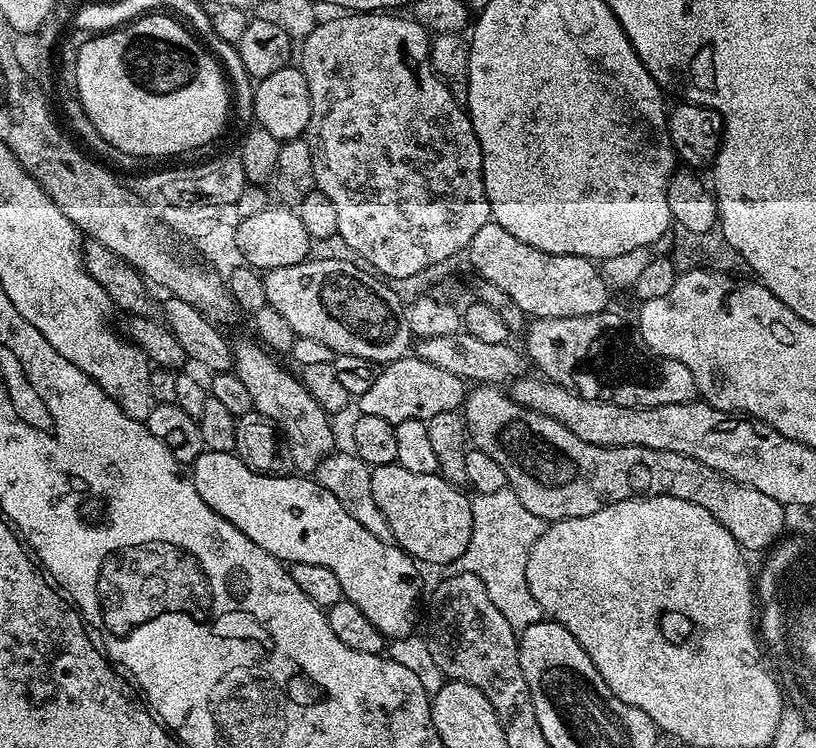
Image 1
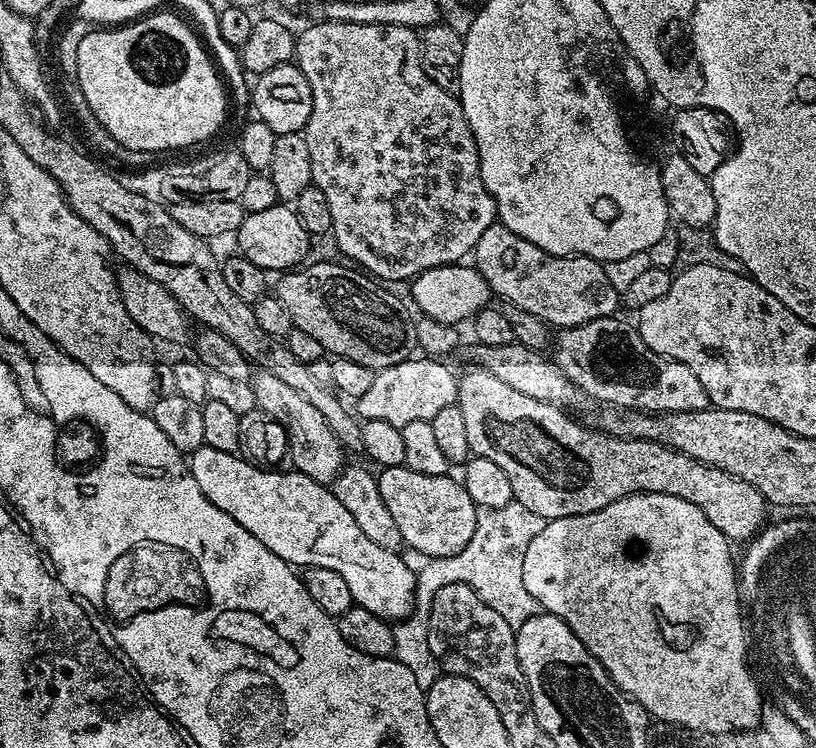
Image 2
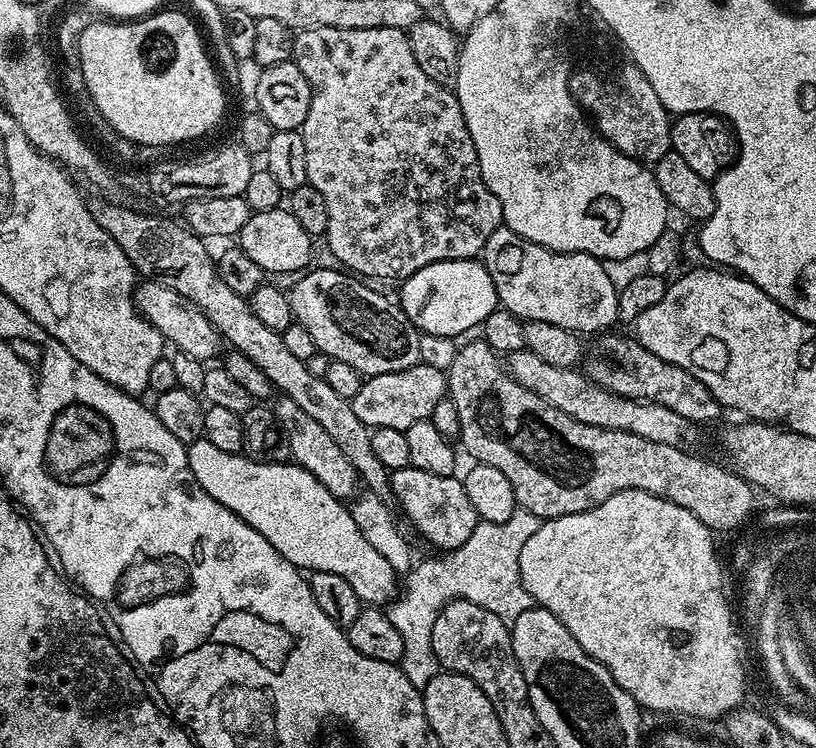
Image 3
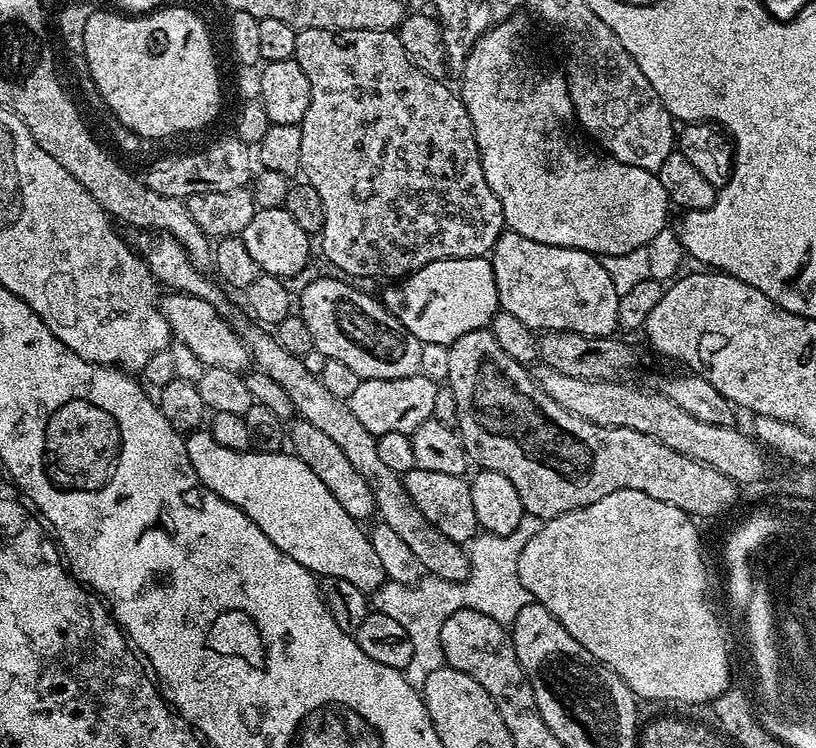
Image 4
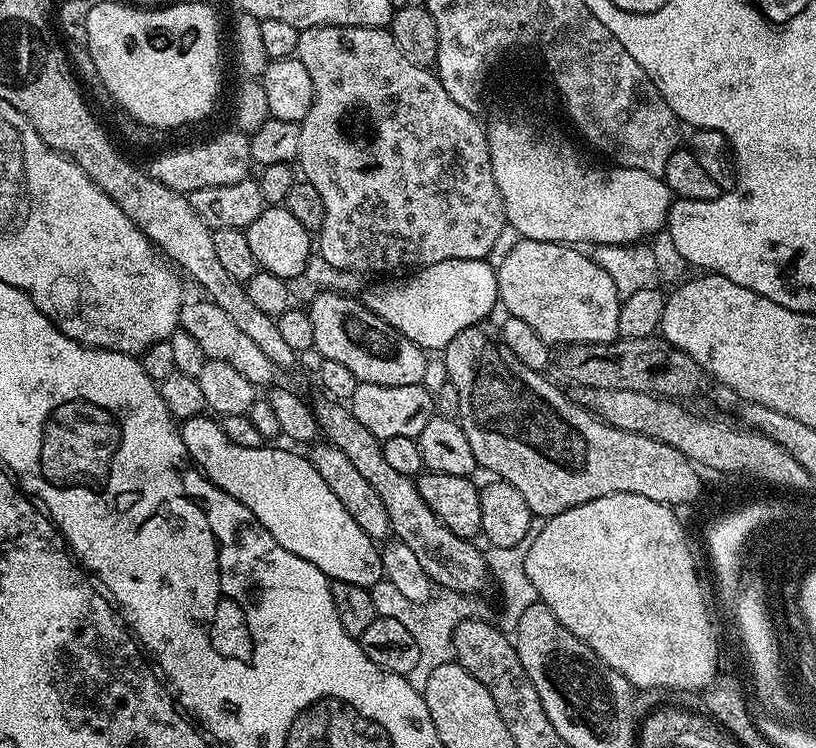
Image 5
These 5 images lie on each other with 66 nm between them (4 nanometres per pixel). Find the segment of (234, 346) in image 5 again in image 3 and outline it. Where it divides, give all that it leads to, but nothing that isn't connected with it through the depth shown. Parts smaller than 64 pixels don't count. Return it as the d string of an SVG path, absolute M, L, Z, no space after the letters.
M144 278L134 289L134 299L140 315L150 322L150 326L154 326L164 335L165 341L171 347L173 344L176 352L185 352L190 358L198 358L205 362L212 362L216 355L221 355L222 337L219 330L212 325L210 318L206 318L202 309L194 306L190 298L182 298L178 290L170 290L170 286L162 282Z

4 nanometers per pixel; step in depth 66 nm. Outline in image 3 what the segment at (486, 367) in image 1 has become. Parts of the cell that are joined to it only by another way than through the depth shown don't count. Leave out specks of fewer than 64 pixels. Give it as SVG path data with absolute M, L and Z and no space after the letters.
M527 348L517 352L507 353L506 367L508 373L526 390L538 394L550 406L562 410L562 414L570 414L570 418L578 418L578 422L586 422L586 426L613 428L630 434L638 434L642 438L650 438L650 442L662 442L662 446L674 446L685 450L693 447L696 440L697 425L687 420L666 406L651 404L645 400L631 400L614 394L609 388L603 388L594 383L583 371L576 368L559 368L550 366L538 358L538 354Z

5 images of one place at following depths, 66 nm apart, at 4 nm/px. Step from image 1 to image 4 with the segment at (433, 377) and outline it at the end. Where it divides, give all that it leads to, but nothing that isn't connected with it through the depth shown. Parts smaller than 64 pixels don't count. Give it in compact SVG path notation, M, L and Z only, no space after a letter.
M422 375L406 378L370 378L361 380L347 400L358 422L370 430L372 436L382 434L411 434L422 422L434 417L434 398L438 398L437 381Z

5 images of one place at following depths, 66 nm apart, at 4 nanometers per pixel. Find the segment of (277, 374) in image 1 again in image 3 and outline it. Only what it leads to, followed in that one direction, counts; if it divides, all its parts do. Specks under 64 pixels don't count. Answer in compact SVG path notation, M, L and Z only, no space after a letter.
M281 395L279 399L275 401L274 411L283 439L286 441L286 448L288 444L288 452L292 455L289 457L306 470L310 470L310 474L314 474L314 478L318 478L318 482L322 482L322 486L330 490L330 494L343 501L355 497L358 492L358 477L354 466L346 462L346 454L338 450L338 445L332 441L330 434L326 434L326 430L322 430L322 426L318 426L318 422L314 422L314 418L310 418L310 414L302 410L302 406L297 406L285 395Z

